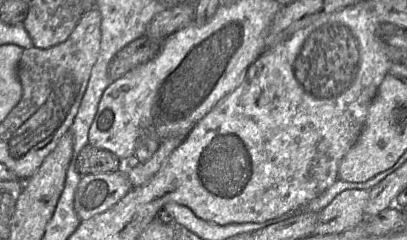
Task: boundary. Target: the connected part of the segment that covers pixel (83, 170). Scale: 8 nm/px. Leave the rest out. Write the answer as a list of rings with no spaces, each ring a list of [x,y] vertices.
[[[88,144],[79,152],[75,166],[81,176],[113,173],[119,170],[120,161],[115,154]]]

